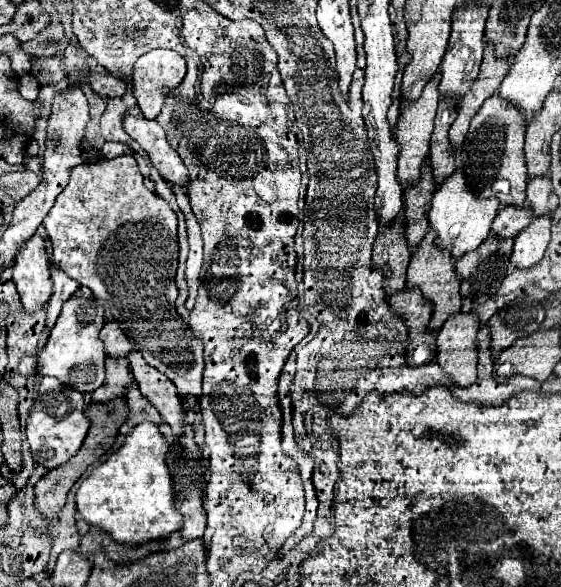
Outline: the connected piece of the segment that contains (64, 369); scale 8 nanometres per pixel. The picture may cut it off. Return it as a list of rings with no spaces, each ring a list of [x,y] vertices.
[[[71,296],[65,300],[57,324],[51,330],[47,346],[37,356],[25,356],[21,360],[21,374],[31,376],[33,366],[39,366],[35,374],[59,378],[63,384],[77,388],[79,392],[95,392],[105,380],[105,350],[99,338],[101,326],[105,324],[105,308],[97,298]]]

